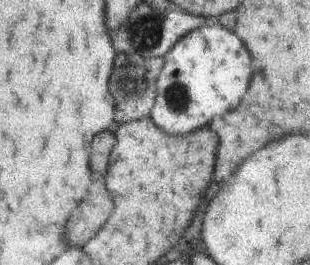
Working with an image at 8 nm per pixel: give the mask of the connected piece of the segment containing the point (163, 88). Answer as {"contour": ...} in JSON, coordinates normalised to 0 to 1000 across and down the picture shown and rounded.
{"contour":[[[674,79],[661,98],[597,128],[523,223],[523,257],[503,302],[503,370],[481,438],[513,483],[545,506],[584,513],[623,498],[655,468],[674,468],[687,438],[713,438],[719,423],[758,408],[777,362],[797,347],[810,294],[810,211],[790,189],[784,158],[700,79]]]}

